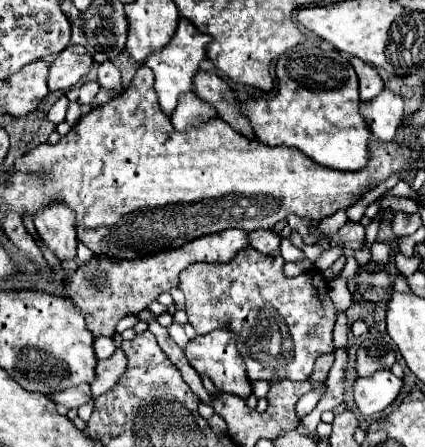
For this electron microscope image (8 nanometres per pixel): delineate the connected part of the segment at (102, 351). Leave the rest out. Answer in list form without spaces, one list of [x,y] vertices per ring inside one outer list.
[[[97,337],[95,339],[95,355],[97,355],[97,359],[105,359],[105,357],[109,357],[117,347],[115,347],[115,341],[111,339],[111,337]]]

